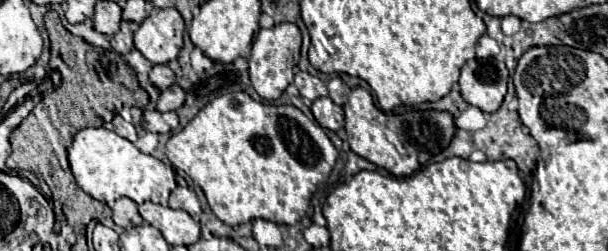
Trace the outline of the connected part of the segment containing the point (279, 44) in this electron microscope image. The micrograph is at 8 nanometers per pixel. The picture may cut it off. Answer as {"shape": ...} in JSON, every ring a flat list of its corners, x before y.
{"shape":[[283,22,269,30,259,30,249,56,249,76,255,92,263,100,277,100,291,84,293,68,299,62,299,50,301,50,301,32,295,24]]}

